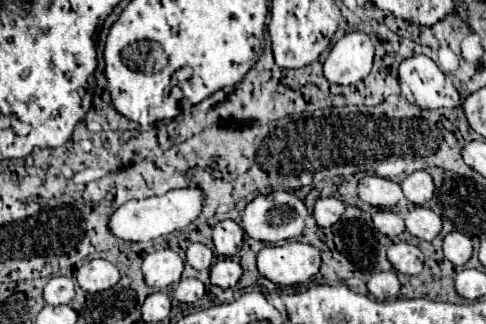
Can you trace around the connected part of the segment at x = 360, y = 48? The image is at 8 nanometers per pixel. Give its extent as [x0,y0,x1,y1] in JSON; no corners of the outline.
[324,32,374,86]

